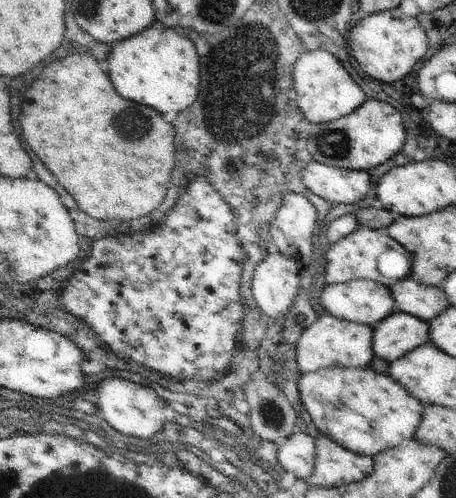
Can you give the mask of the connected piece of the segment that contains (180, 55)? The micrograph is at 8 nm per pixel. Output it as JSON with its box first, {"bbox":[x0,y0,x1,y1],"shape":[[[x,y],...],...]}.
{"bbox":[108,26,200,114],"shape":[[[150,26],[140,34],[113,44],[108,55],[108,73],[116,92],[128,100],[139,102],[162,114],[180,114],[194,104],[200,92],[200,58],[194,42],[182,38],[177,28]]]}

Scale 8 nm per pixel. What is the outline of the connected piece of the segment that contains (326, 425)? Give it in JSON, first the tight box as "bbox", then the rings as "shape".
{"bbox":[299,366,426,457],"shape":[[[335,366],[303,373],[299,392],[308,416],[322,435],[344,450],[371,457],[414,439],[426,407],[390,375],[376,373],[371,367]]]}

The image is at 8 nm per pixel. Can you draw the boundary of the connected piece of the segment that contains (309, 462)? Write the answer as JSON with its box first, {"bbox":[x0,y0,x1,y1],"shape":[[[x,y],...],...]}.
{"bbox":[277,431,316,480],"shape":[[[294,431],[279,441],[277,456],[284,470],[306,480],[312,476],[316,464],[315,438],[302,431]]]}

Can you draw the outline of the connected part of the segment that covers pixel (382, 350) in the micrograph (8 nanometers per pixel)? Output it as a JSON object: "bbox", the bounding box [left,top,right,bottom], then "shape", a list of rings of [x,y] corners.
{"bbox":[373,312,429,363],"shape":[[[393,312],[373,326],[373,351],[388,363],[429,342],[429,323],[407,312]]]}

